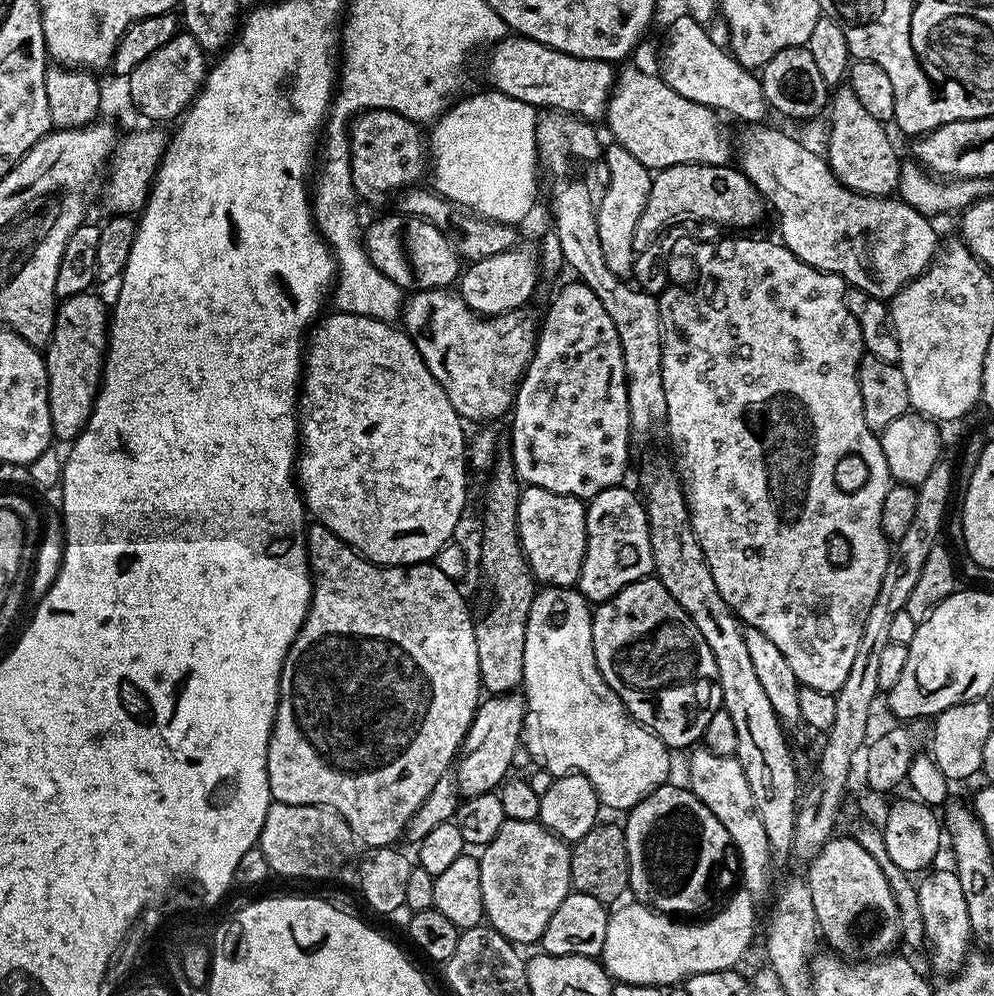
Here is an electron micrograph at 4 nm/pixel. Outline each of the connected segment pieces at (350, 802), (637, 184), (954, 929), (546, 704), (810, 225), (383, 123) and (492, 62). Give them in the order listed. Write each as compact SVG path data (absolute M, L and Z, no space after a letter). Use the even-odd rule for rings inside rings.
M319 522L307 525L308 568L312 572L312 601L306 618L286 654L280 675L280 697L276 717L272 723L272 737L268 743L268 781L273 801L288 804L311 804L330 808L345 819L355 839L364 848L387 848L404 835L410 818L426 802L426 794L434 790L434 782L453 767L460 744L468 732L476 707L482 699L482 685L478 670L478 645L475 641L474 615L468 609L457 581L451 580L435 568L432 562L385 566L374 564L361 556L355 548L338 538Z
M615 142L607 145L604 162L608 166L608 184L596 206L598 242L602 242L602 254L606 257L606 266L614 270L616 276L628 278L631 272L633 275L634 265L637 263L638 250L634 246L634 230L638 230L638 220L646 210L653 173L646 166L642 166L642 162L638 162L638 158L630 154L630 150L621 148Z
M938 868L929 871L923 877L925 880L916 884L918 910L922 914L926 948L932 951L933 968L938 972L948 972L944 974L955 974L970 952L970 917L966 915L966 898L962 898L962 886L955 871Z
M544 586L537 591L533 598L533 605L530 606L529 618L526 622L526 658L524 659L524 682L522 685L522 695L524 698L524 734L522 737L523 747L528 748L528 752L537 760L536 764L557 776L567 776L569 772L577 772L586 778L590 778L590 782L594 786L596 796L600 800L601 805L605 809L617 808L620 814L627 813L628 809L633 808L638 802L642 802L642 798L646 798L650 793L660 788L669 779L668 776L672 772L672 756L673 753L659 740L648 728L643 728L639 722L633 718L626 710L626 706L618 698L618 694L614 694L614 690L610 690L608 683L602 678L602 674L596 665L594 658L594 638L592 634L592 613L593 605L585 598L575 587L570 588L554 588Z
M768 122L749 123L747 126L741 127L741 132L736 136L736 144L734 140L734 156L738 161L738 167L744 176L749 180L761 196L769 205L776 207L776 216L780 219L780 236L785 248L790 249L802 262L806 262L806 266L814 266L823 272L830 274L838 274L844 279L845 285L862 290L866 294L870 294L874 298L888 302L892 297L905 288L914 278L918 278L923 272L931 266L933 260L936 259L938 251L938 243L936 244L936 228L931 219L923 216L918 210L914 210L904 200L893 198L892 196L863 196L854 190L850 190L844 185L839 178L832 173L832 168L829 166L827 159L823 155L820 156L812 148L807 148L800 140L795 140L788 132L783 132L780 128L771 128Z
M370 110L364 112L359 118L352 121L350 129L352 137L352 169L354 170L354 190L361 201L369 200L372 204L380 204L387 196L395 197L404 191L419 185L425 179L426 169L430 164L430 152L426 147L426 136L422 133L421 125L416 121L406 118L394 110Z
M515 34L501 40L488 54L489 85L510 98L518 98L518 102L531 104L537 110L569 112L589 122L596 122L608 111L614 68L607 60L583 60Z

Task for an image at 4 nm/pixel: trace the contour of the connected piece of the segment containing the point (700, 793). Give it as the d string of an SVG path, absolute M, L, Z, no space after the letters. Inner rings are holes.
M697 747L688 760L687 787L726 826L731 847L740 855L740 872L744 875L743 887L753 894L764 888L764 871L770 865L770 853L766 842L766 830L762 830L762 818L754 806L754 794L750 794L750 782L746 782L746 770L742 770L735 756L714 754L709 748Z

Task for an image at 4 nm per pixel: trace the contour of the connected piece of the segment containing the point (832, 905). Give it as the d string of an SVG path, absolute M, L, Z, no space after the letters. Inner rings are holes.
M851 835L840 836L826 842L813 860L806 865L806 883L810 899L814 901L814 914L819 935L829 944L833 953L848 962L867 962L887 956L897 943L901 943L900 915L886 882L886 874L866 850Z

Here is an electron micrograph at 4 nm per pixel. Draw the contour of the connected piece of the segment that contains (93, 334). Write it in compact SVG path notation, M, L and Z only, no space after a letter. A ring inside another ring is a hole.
M91 291L66 296L59 301L52 337L44 356L48 371L48 401L52 435L57 441L71 442L87 428L100 378L104 375L104 357L108 350L110 308Z

